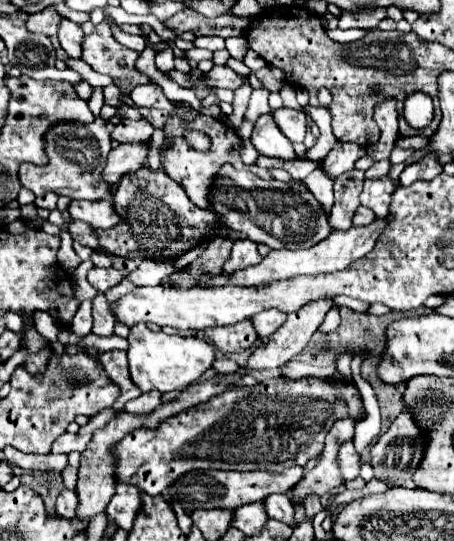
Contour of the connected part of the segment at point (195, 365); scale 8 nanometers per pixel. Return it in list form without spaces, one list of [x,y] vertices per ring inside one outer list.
[[[145,324],[131,326],[129,332],[129,372],[133,382],[143,390],[159,390],[159,392],[171,392],[181,390],[193,382],[197,382],[205,370],[213,366],[215,360],[215,348],[197,338],[197,336],[169,336],[165,332],[151,332]]]

